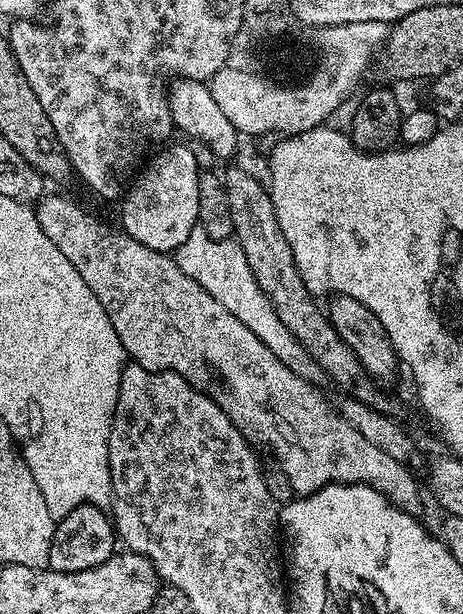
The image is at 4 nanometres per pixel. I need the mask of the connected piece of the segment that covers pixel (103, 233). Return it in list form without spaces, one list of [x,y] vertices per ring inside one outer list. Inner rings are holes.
[[[42,196],[35,205],[39,227],[43,227],[43,235],[47,235],[47,239],[51,239],[51,243],[55,243],[59,251],[63,251],[67,263],[71,263],[71,267],[79,271],[79,279],[83,279],[91,287],[95,298],[99,299],[103,310],[111,319],[115,335],[119,335],[119,343],[123,343],[132,364],[156,373],[178,373],[202,391],[210,388],[210,369],[217,376],[217,404],[242,433],[254,433],[273,452],[272,460],[281,468],[283,475],[291,479],[294,494],[314,493],[331,484],[370,485],[392,505],[398,505],[403,511],[414,515],[420,514],[421,489],[417,486],[416,479],[409,474],[410,466],[399,459],[391,459],[387,451],[382,451],[375,447],[375,443],[363,439],[363,435],[359,435],[359,431],[355,431],[351,423],[341,418],[334,406],[332,409],[325,402],[325,397],[316,389],[316,384],[288,369],[250,327],[245,327],[195,279],[185,275],[170,254],[143,247],[143,243],[131,239],[120,228],[108,229],[87,210],[80,209],[69,197],[49,196]]]

